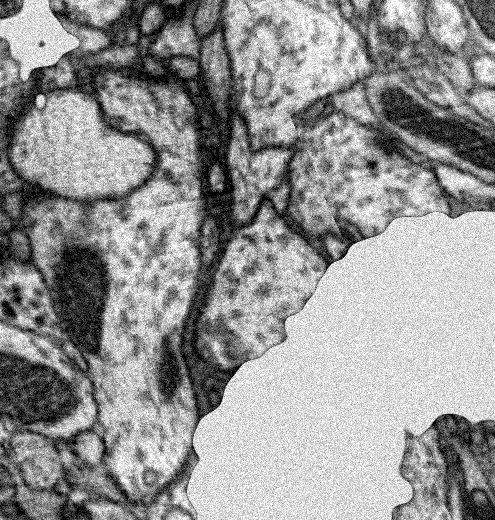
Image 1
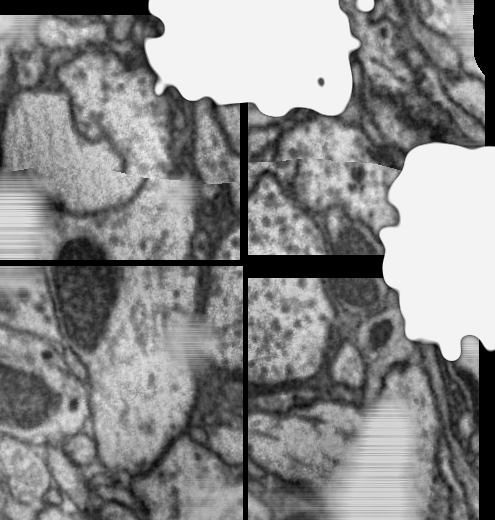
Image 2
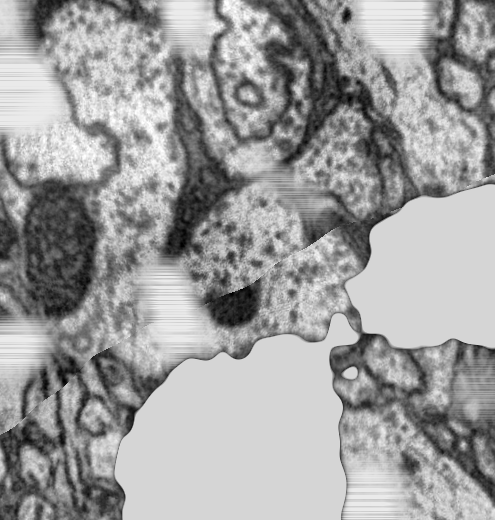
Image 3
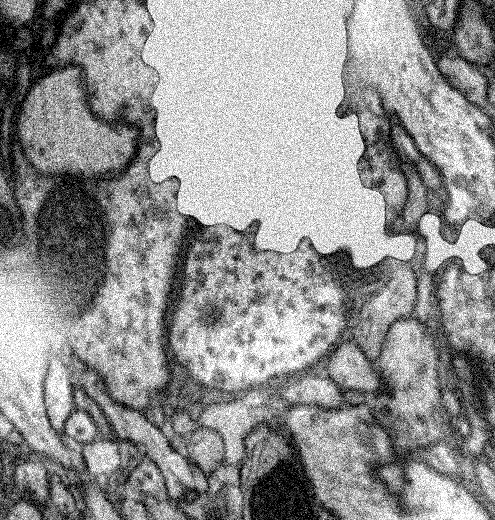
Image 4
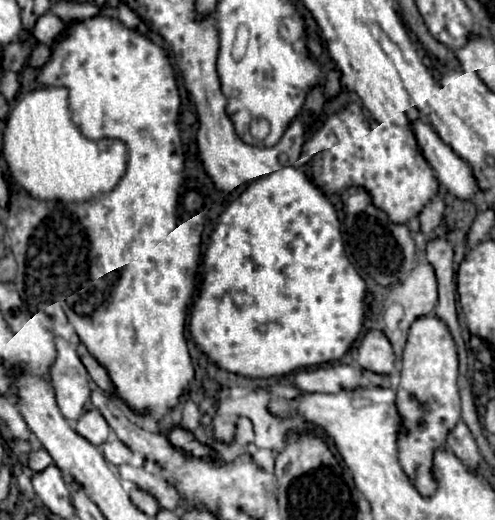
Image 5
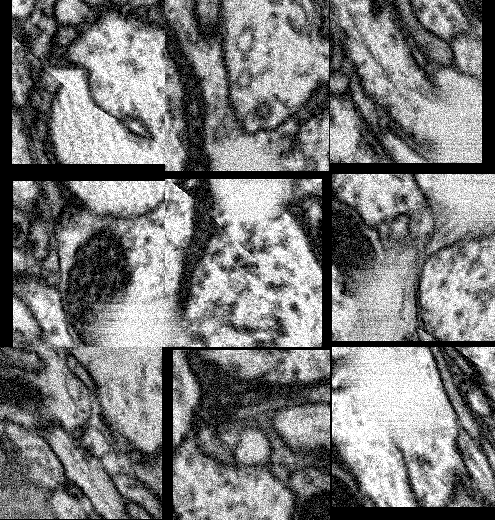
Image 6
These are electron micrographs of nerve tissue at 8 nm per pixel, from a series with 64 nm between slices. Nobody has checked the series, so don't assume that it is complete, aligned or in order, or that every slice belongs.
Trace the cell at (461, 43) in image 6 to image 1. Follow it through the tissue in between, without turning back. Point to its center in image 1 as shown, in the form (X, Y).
(489, 71)

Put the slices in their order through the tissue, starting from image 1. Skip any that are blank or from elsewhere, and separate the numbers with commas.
1, 2, 6, 5, 4, 3

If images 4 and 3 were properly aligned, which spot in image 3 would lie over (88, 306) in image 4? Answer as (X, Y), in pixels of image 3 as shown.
(76, 311)

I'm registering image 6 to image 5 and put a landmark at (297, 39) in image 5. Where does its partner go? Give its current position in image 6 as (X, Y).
(305, 24)

